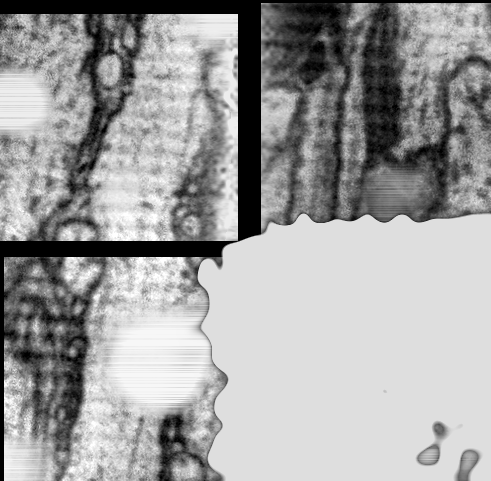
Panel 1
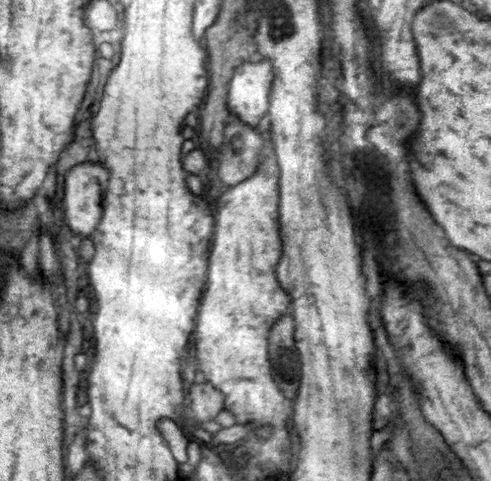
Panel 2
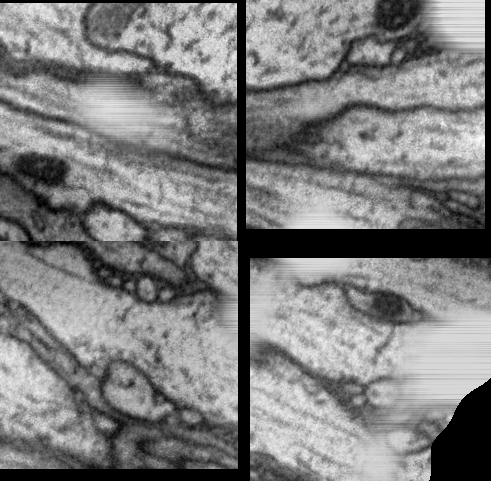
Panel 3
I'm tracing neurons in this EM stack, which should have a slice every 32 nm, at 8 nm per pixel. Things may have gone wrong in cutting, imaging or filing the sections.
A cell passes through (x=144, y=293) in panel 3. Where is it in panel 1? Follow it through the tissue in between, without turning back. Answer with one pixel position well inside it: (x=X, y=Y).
(x=192, y=227)

